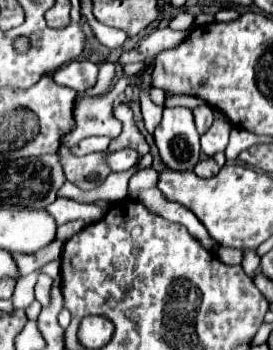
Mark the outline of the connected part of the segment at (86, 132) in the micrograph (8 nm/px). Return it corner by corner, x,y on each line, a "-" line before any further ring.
139,75
121,77
103,95
85,98
77,95
75,107
73,107
75,127
61,137
61,143
67,145
67,147
73,147
81,139
93,137
93,135
107,135
111,139
117,137
122,131
122,124
113,117
113,101
115,101
115,97
125,91
125,87
134,87
137,81
139,81

